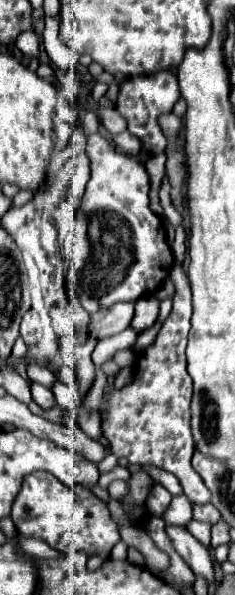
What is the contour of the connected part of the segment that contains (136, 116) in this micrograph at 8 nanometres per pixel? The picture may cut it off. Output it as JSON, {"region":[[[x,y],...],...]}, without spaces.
{"region":[[[159,71],[149,77],[129,77],[119,85],[119,95],[117,95],[117,105],[115,109],[121,113],[121,117],[127,121],[129,133],[133,133],[141,141],[141,153],[145,155],[157,155],[163,153],[167,147],[167,139],[157,123],[159,115],[169,113],[173,105],[179,101],[179,87],[177,87],[177,77],[171,71]]]}

